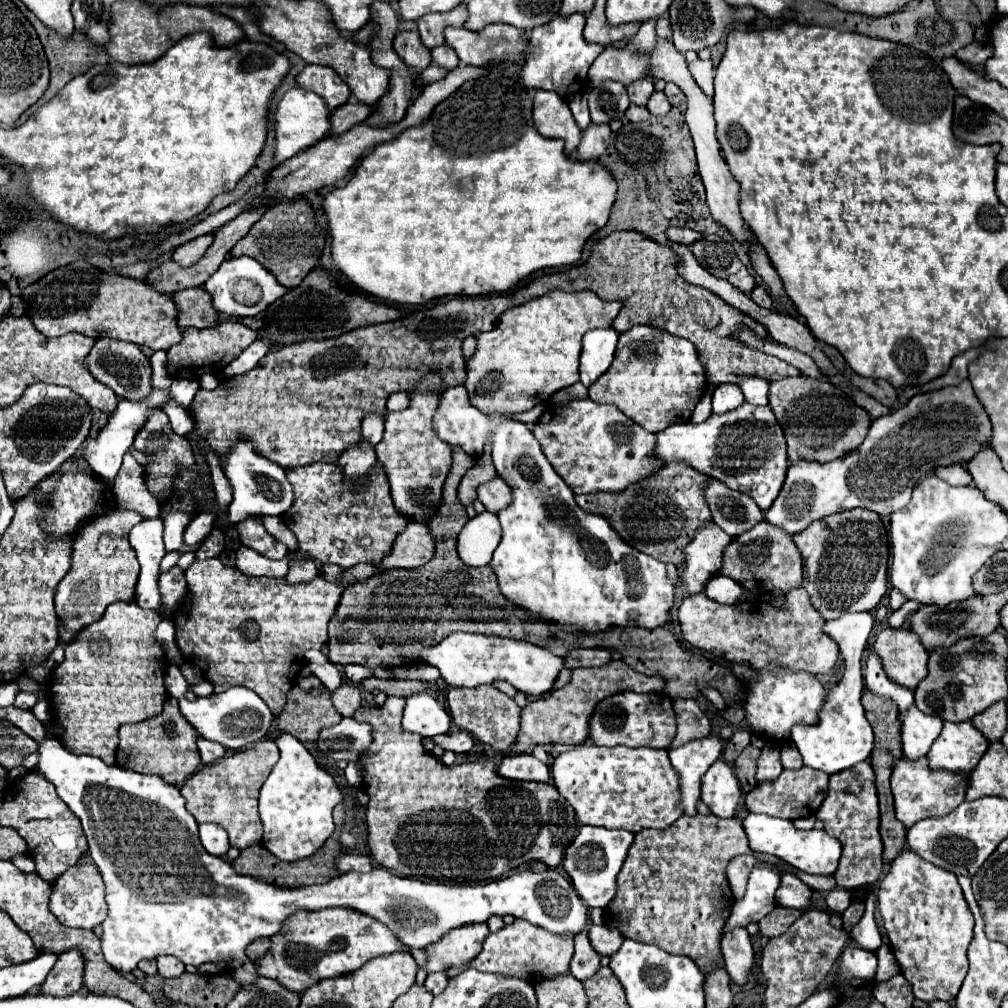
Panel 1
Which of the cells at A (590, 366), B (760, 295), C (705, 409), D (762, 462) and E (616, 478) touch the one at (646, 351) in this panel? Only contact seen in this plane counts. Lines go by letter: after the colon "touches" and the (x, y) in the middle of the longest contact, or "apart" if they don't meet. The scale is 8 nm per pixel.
A: touches (610, 365)
B: apart
C: touches (696, 405)
D: touches (671, 425)
E: touches (624, 414)

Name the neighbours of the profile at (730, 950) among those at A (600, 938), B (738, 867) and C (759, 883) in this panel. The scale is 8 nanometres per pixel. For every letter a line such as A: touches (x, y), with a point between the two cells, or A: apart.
A: apart
B: apart
C: touches (733, 928)

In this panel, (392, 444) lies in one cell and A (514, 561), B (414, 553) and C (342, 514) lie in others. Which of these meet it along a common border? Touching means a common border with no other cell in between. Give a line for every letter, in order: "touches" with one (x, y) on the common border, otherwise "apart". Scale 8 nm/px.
A: touches (433, 428)
B: touches (418, 522)
C: touches (390, 492)

